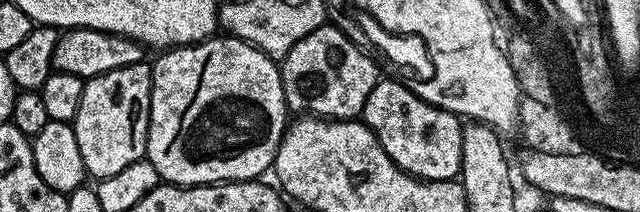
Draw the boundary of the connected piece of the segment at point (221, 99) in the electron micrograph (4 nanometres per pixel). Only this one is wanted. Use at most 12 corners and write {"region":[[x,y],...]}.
{"region":[[230,34],[152,61],[147,159],[208,186],[272,169],[278,61]]}

